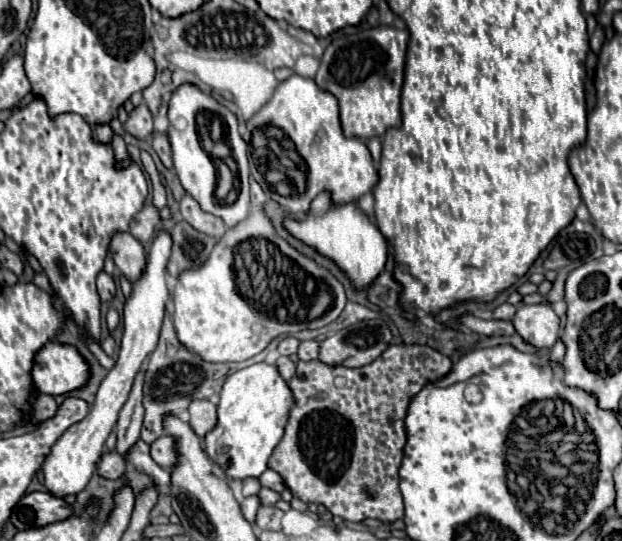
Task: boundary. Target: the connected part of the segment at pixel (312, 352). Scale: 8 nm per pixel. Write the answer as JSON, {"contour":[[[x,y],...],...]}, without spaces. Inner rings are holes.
{"contour":[[[309,340],[309,342],[301,342],[297,356],[299,356],[299,360],[303,360],[303,362],[309,362],[309,360],[317,360],[317,356],[319,356],[319,344],[317,344],[315,340]]]}

